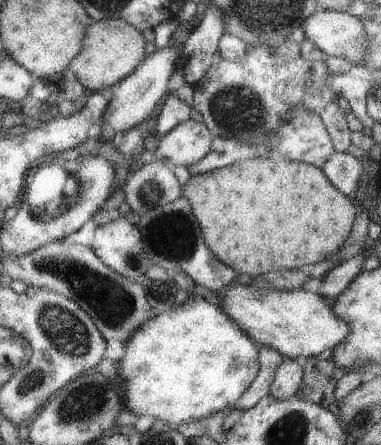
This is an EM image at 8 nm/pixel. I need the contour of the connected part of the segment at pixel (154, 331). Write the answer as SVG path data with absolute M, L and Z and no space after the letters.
M194 293L181 306L158 313L145 322L124 347L125 354L118 366L121 366L121 376L127 382L126 408L138 417L153 416L173 428L182 422L207 418L217 414L218 410L235 406L235 402L250 389L258 371L258 343L238 322L227 316L220 304L211 304L207 298Z

